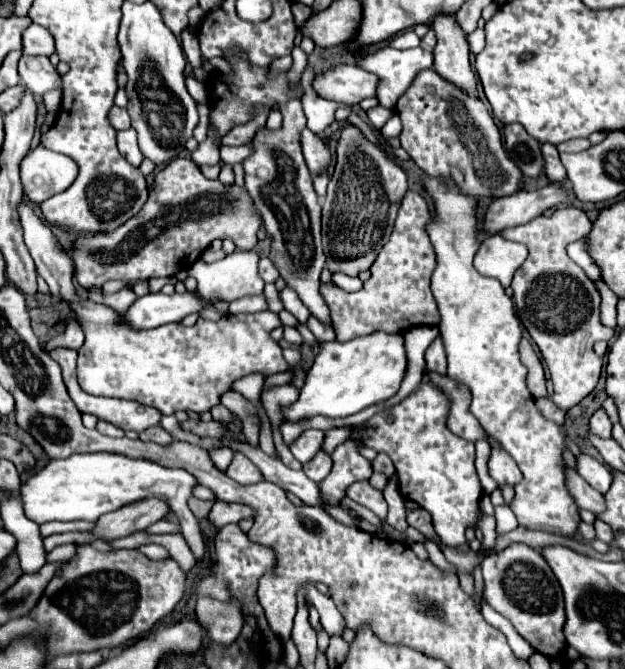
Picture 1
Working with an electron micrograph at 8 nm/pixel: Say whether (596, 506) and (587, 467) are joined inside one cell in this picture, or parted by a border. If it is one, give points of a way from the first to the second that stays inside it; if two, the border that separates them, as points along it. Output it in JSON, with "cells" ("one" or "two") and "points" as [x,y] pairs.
{"cells":"two","points":[[577,469],[577,473],[592,488],[595,488],[596,490],[598,490],[598,492],[601,492],[604,495]]}

